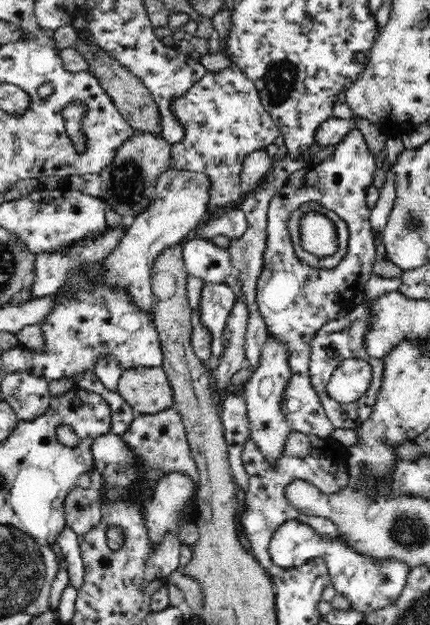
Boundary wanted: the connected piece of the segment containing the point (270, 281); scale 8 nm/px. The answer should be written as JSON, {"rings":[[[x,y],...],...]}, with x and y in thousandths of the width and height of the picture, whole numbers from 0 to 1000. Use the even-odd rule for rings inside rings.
{"rings":[[[828,205],[809,211],[805,221],[795,221],[779,232],[774,245],[747,262],[688,272],[670,290],[642,307],[621,336],[621,371],[623,387],[614,402],[614,429],[598,448],[595,482],[600,494],[621,522],[621,533],[640,536],[651,547],[667,555],[670,582],[681,597],[716,598],[719,579],[723,576],[723,547],[735,533],[763,514],[786,509],[786,499],[812,496],[821,491],[828,472],[840,467],[860,442],[874,413],[872,373],[865,366],[858,346],[863,334],[851,323],[856,301],[867,294],[870,275],[884,261],[870,254],[851,232],[842,213]],[[744,323],[749,331],[781,339],[805,355],[812,370],[812,392],[805,410],[770,430],[740,430],[716,426],[716,421],[693,414],[679,392],[679,381],[670,371],[670,354],[674,342],[693,336],[707,325]]]}

